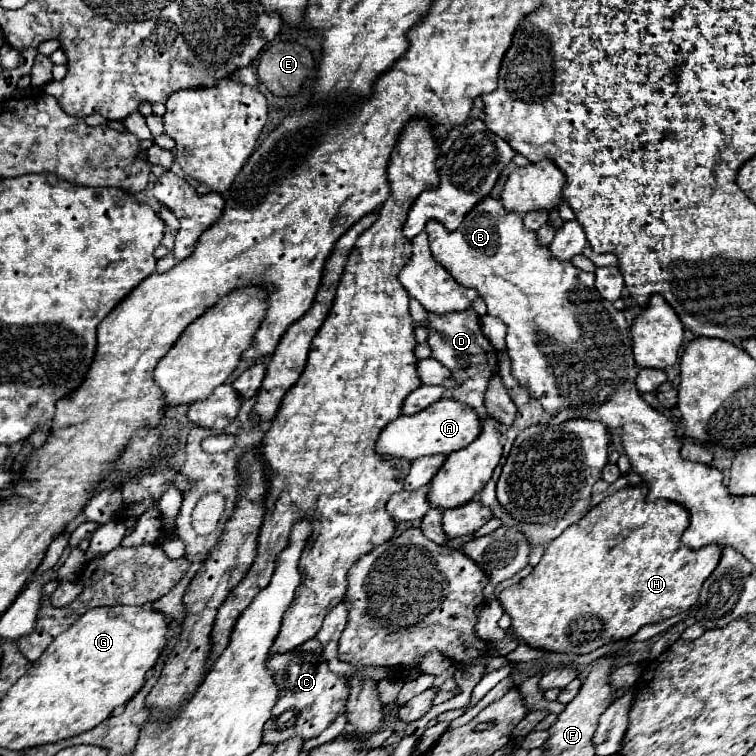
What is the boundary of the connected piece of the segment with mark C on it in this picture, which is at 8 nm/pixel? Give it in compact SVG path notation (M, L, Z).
M309 639L287 655L273 655L267 667L273 671L273 679L279 689L279 699L271 719L265 723L263 743L279 745L289 737L301 737L303 741L319 737L333 723L333 719L345 711L349 695L347 679L327 669L323 649L319 647L317 639Z

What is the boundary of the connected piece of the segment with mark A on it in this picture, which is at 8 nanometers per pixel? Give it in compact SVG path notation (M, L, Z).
M443 397L431 407L411 417L397 417L391 421L385 431L377 439L377 453L383 459L407 459L409 463L427 457L427 455L449 455L467 447L471 441L477 439L481 431L481 423L471 407L463 403L455 403L451 397Z

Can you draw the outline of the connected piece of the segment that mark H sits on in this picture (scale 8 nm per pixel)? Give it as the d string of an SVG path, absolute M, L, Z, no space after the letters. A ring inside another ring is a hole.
M625 487L607 495L579 523L567 527L549 543L535 569L517 585L501 591L499 601L511 617L513 635L525 639L529 647L591 653L609 641L633 637L641 627L667 621L689 611L699 599L703 581L713 573L721 555L697 555L681 543L681 535L689 525L689 511L675 501L657 499L649 503L641 487Z

